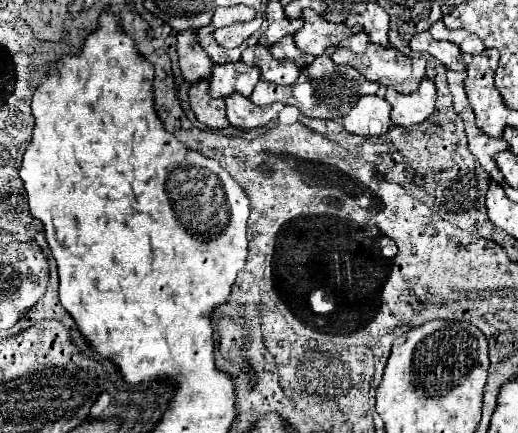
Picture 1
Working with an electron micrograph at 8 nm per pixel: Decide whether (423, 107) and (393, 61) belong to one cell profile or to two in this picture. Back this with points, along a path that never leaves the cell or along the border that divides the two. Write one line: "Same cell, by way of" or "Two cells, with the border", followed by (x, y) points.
Two cells, with the border (384, 89), (392, 86), (392, 89), (397, 90), (397, 92), (410, 94), (417, 90), (423, 78), (426, 77)

